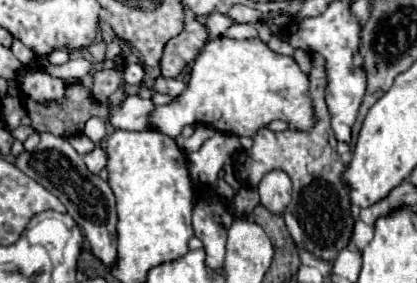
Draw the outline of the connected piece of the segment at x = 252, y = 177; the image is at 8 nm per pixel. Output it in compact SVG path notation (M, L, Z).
M314 54L312 56L312 72L310 72L310 98L314 108L316 124L310 130L284 130L272 132L262 128L254 136L254 146L250 150L242 150L236 156L236 172L244 186L256 188L264 170L284 170L292 184L292 202L286 208L286 226L290 236L294 238L298 248L308 248L310 252L318 254L324 260L332 260L342 252L352 238L354 220L350 214L350 200L348 192L342 186L342 172L344 164L336 152L336 138L330 128L328 108L324 102L324 88L326 88L326 72L324 72L324 58Z

